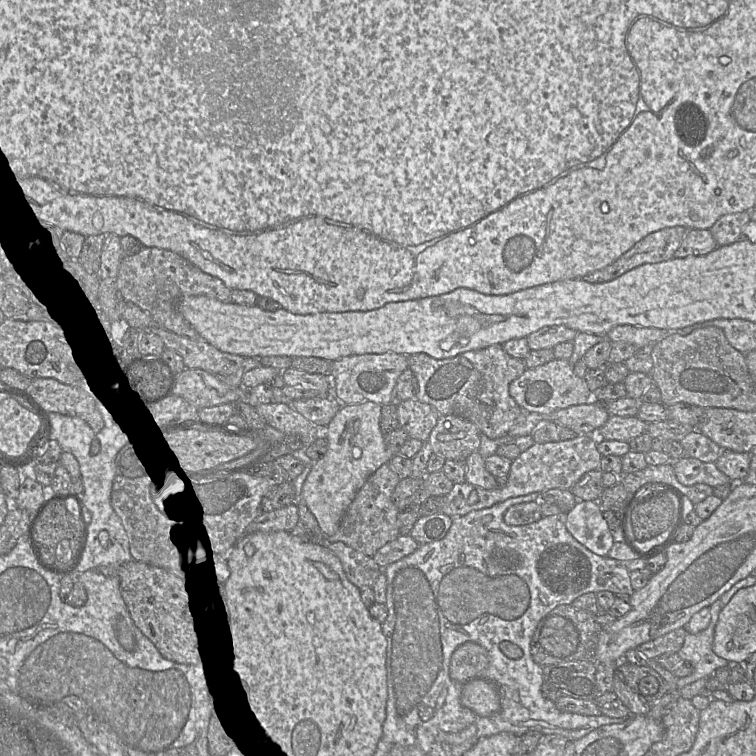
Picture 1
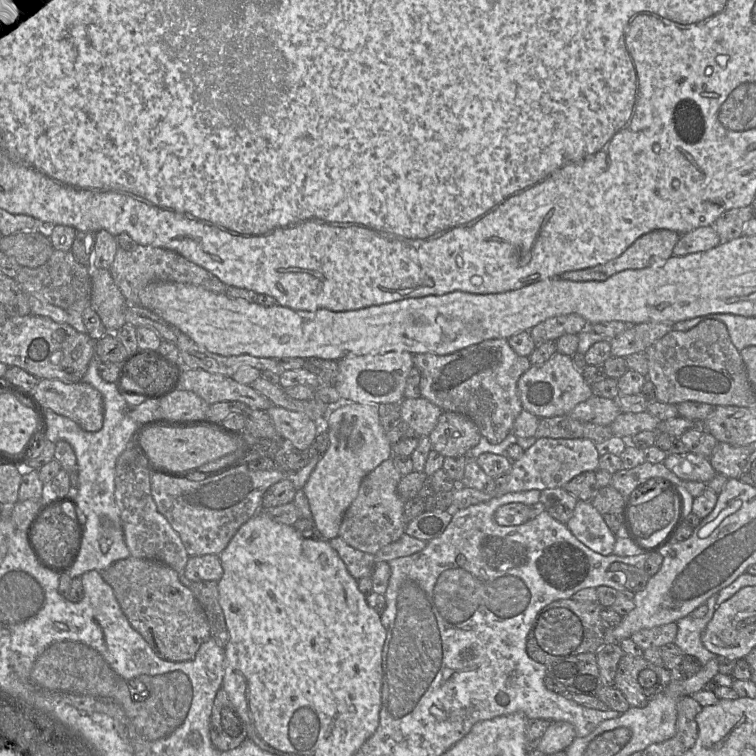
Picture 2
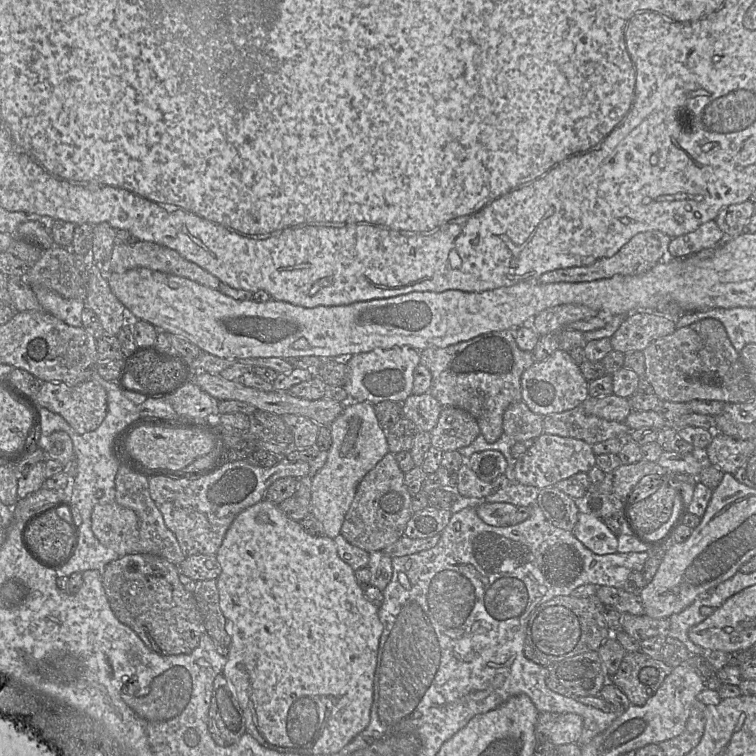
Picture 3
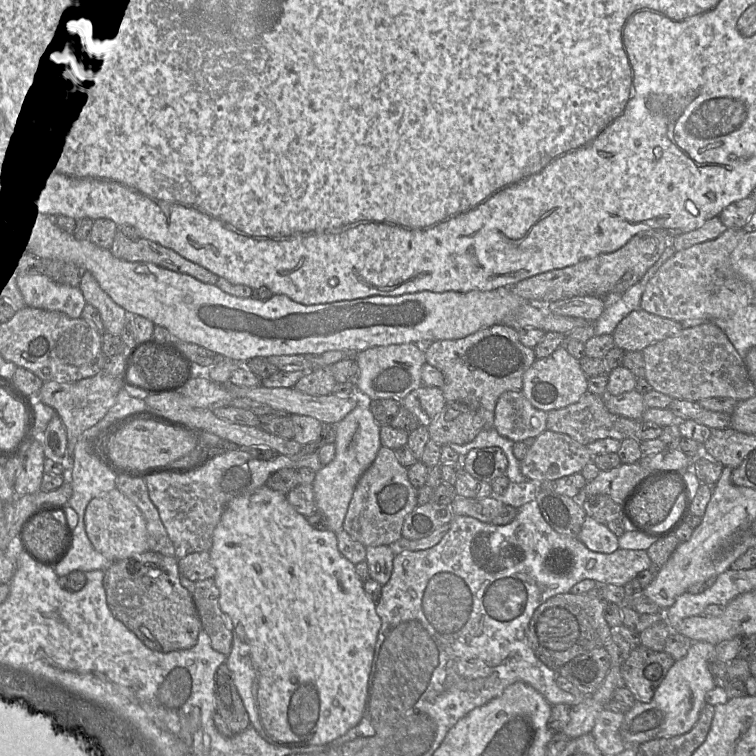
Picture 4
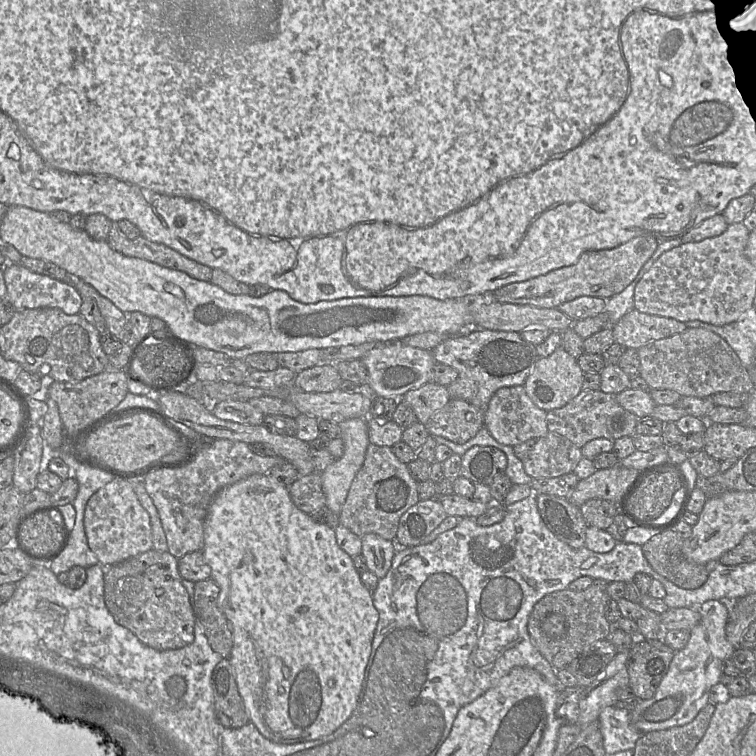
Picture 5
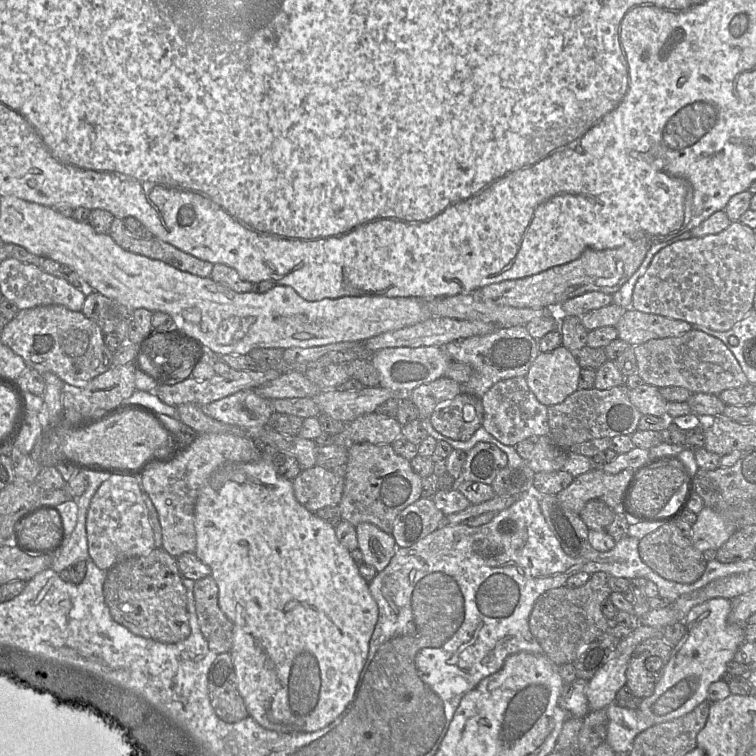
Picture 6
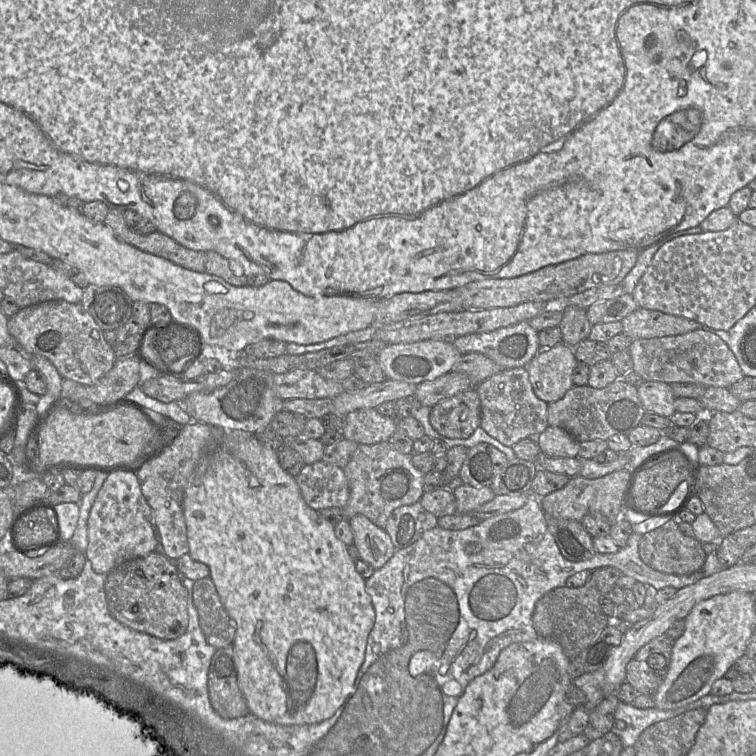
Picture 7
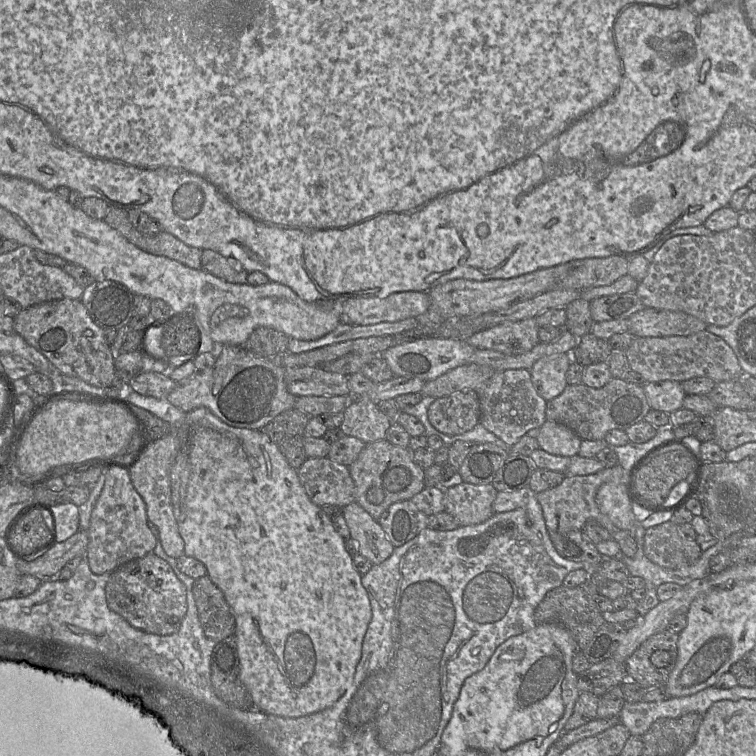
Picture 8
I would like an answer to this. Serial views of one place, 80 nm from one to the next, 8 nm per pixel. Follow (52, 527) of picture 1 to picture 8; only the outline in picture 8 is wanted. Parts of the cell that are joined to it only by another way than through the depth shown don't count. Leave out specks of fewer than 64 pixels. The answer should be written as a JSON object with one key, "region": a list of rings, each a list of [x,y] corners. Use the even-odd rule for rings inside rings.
{"region":[[[31,509],[13,525],[9,534],[9,544],[15,551],[26,553],[41,547],[52,537],[52,526],[44,512],[39,509]]]}

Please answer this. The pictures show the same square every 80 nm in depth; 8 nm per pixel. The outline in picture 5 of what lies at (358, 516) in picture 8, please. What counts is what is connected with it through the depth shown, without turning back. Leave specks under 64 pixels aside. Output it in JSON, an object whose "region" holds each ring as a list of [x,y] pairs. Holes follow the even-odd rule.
{"region":[[[366,534],[361,537],[361,542],[361,554],[365,558],[368,570],[379,579],[385,577],[397,552],[396,541],[386,540],[376,534]]]}

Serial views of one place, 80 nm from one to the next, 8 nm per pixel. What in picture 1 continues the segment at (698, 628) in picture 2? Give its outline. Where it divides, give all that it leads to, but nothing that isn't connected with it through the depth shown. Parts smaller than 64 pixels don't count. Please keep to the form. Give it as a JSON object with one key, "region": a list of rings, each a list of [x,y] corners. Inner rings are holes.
{"region":[[[710,619],[709,626],[700,633],[690,634],[687,633],[684,639],[684,643],[682,648],[679,650],[678,654],[682,660],[689,661],[693,666],[693,672],[684,678],[677,679],[677,688],[682,688],[686,685],[689,685],[701,678],[709,678],[712,676],[713,672],[721,667],[731,667],[732,664],[738,663],[730,663],[729,661],[717,656],[712,649],[714,630],[716,623],[711,623],[712,619]]]}

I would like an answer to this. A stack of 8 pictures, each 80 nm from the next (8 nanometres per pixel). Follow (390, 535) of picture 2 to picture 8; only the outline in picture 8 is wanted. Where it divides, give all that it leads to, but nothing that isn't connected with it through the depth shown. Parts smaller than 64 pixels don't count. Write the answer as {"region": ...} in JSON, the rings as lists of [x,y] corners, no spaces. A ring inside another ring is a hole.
{"region":[[[387,439],[366,444],[357,459],[348,467],[355,483],[355,502],[375,520],[379,520],[390,505],[411,500],[426,487],[425,470],[413,461],[412,451],[394,445]]]}

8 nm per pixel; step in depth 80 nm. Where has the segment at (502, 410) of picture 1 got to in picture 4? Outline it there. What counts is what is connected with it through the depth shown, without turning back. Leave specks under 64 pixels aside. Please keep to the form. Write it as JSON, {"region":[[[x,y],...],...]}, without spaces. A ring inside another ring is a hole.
{"region":[[[504,324],[483,328],[464,338],[438,340],[422,346],[426,362],[443,373],[444,385],[441,390],[445,400],[448,403],[463,403],[473,409],[483,419],[486,429],[494,428],[495,406],[499,397],[507,391],[522,390],[523,375],[537,359],[534,348],[520,342],[518,330]]]}

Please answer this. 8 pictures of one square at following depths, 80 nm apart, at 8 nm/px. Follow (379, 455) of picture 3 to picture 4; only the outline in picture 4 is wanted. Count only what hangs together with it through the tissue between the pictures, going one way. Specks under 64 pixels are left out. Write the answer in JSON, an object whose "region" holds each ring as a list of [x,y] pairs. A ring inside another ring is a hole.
{"region":[[[359,396],[359,404],[357,407],[337,424],[335,457],[330,463],[323,466],[319,471],[316,472],[314,481],[312,483],[317,510],[322,512],[327,518],[330,531],[337,533],[343,529],[345,515],[347,513],[348,506],[357,482],[362,474],[373,463],[379,449],[382,447],[380,441],[380,428],[381,426],[376,422],[373,414],[368,408],[366,400],[361,398],[361,396]]]}

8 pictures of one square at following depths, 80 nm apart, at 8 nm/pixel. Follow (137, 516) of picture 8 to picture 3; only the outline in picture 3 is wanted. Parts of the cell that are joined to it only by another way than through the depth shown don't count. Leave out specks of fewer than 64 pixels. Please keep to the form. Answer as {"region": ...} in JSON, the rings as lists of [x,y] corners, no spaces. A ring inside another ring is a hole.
{"region":[[[116,502],[97,504],[91,513],[91,529],[98,541],[106,548],[112,549],[120,557],[140,553],[139,519],[136,513]]]}

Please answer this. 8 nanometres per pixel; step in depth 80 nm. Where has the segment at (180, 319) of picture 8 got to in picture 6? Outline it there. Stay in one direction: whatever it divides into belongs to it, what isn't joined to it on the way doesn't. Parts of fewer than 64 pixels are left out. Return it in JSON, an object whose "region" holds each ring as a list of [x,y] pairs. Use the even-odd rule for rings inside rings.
{"region":[[[155,331],[139,344],[138,368],[158,384],[171,384],[191,378],[198,365],[203,344],[188,342],[167,332]]]}

